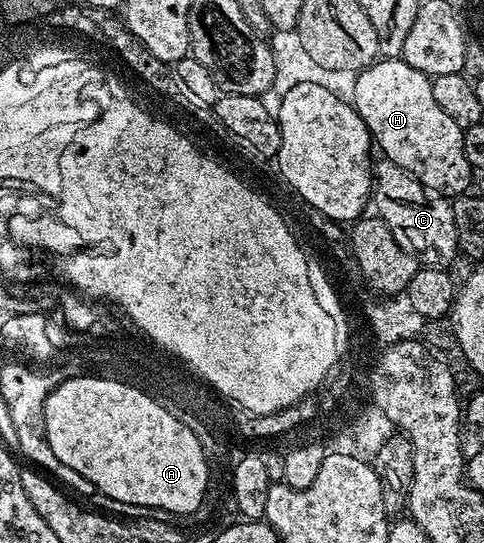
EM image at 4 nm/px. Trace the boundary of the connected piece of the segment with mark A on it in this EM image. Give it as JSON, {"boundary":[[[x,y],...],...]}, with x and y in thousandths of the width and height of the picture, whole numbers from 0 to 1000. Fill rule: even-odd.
{"boundary":[[[169,689],[153,696],[130,694],[126,707],[95,731],[87,783],[107,832],[116,832],[116,847],[124,847],[124,855],[140,855],[149,869],[165,869],[200,908],[231,913],[231,921],[339,936],[368,947],[401,939],[401,932],[409,932],[409,917],[417,917],[426,858],[417,858],[409,814],[401,814],[401,807],[393,807],[393,799],[384,799],[351,762],[335,762],[310,733],[293,733],[293,726],[277,726],[277,718],[244,711],[244,703],[202,703]]]}

